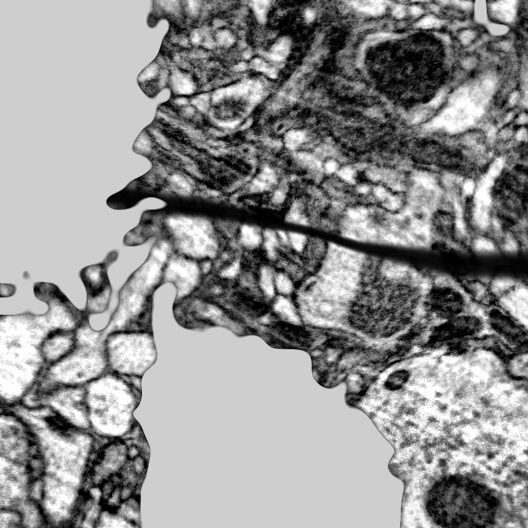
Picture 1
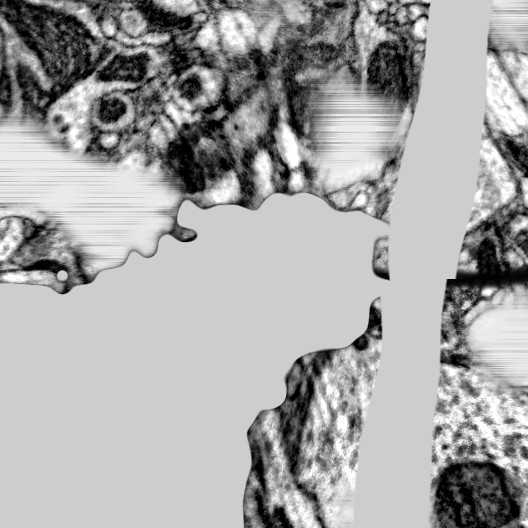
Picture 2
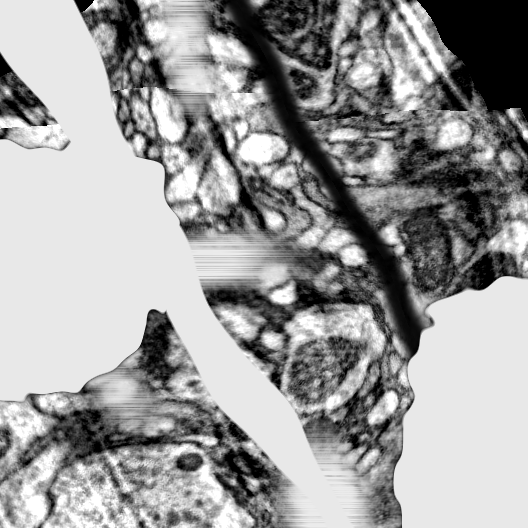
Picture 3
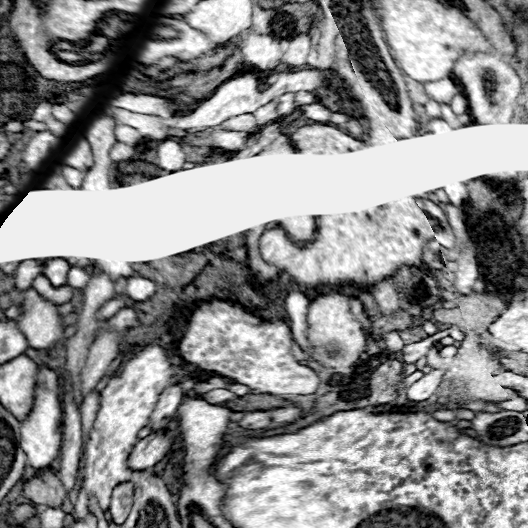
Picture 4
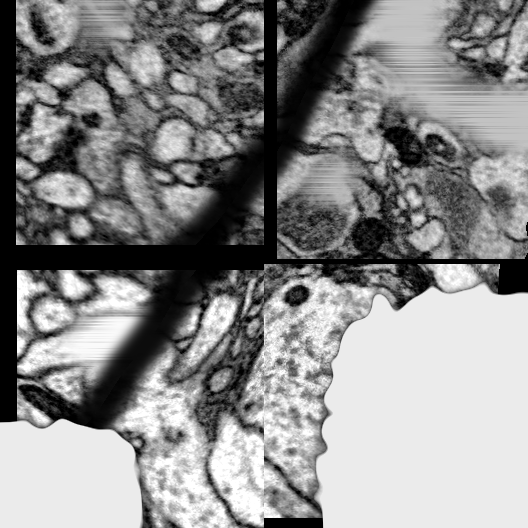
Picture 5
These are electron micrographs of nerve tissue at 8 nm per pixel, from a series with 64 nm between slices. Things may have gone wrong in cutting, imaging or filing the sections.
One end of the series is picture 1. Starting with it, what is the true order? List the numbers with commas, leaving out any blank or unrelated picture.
1, 5, 3, 2, 4

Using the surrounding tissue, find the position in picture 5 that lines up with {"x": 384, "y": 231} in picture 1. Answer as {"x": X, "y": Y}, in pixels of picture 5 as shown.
{"x": 339, "y": 112}

